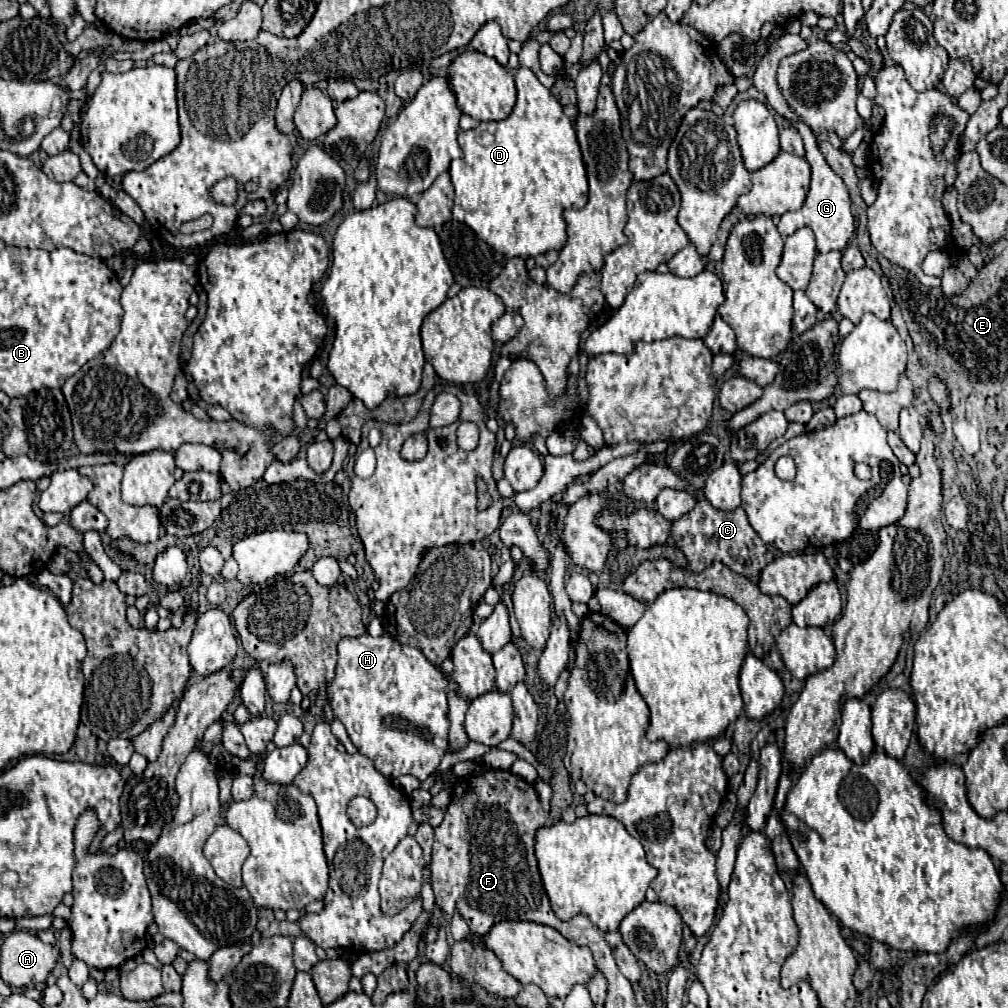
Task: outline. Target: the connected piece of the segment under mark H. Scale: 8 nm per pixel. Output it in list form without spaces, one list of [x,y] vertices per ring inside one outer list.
[[[365,632],[357,638],[343,638],[337,648],[337,672],[327,684],[327,702],[331,704],[335,718],[343,722],[351,742],[361,754],[373,760],[375,768],[385,778],[411,774],[419,780],[425,780],[439,766],[443,754],[447,752],[447,678],[433,664],[429,664],[429,660],[425,660],[419,648],[397,644],[397,640],[393,640],[389,634],[373,638]]]

